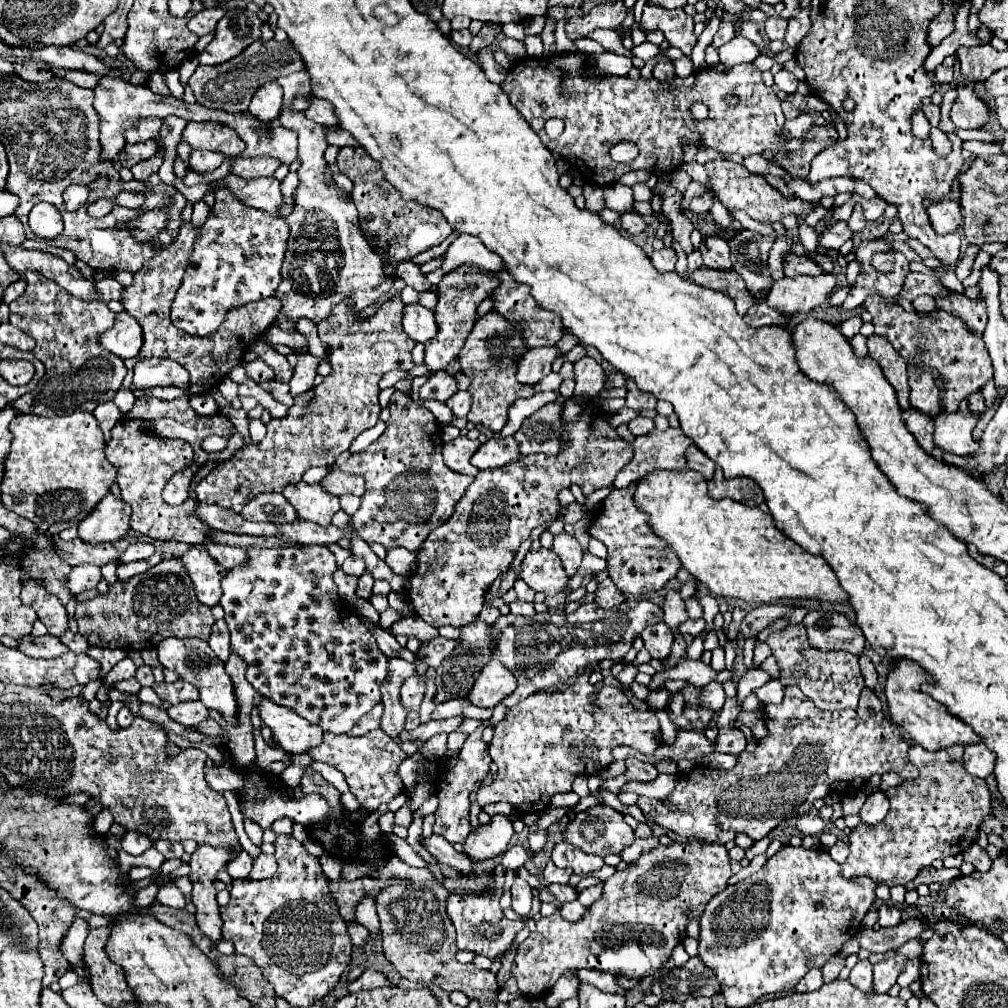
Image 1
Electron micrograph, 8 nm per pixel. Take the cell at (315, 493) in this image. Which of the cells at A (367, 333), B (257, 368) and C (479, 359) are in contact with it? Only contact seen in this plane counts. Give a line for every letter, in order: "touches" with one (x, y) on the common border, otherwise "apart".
A: touches (290, 484)
B: apart
C: apart

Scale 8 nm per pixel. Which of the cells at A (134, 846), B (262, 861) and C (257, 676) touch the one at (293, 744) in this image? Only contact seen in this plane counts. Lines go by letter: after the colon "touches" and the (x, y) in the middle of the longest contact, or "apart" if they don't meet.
A: apart
B: apart
C: touches (294, 711)

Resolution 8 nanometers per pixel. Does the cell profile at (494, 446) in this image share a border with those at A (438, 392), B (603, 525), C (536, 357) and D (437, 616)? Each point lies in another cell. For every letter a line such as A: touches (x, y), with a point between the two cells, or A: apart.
A: apart
B: apart
C: apart
D: touches (500, 466)

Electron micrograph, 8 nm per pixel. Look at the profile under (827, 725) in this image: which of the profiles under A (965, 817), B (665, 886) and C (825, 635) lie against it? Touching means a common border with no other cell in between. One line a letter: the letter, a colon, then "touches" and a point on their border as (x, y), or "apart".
A: touches (913, 764)
B: touches (715, 842)
C: apart

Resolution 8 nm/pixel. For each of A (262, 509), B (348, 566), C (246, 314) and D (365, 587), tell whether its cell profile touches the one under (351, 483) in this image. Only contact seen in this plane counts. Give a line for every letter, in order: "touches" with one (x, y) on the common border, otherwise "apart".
A: apart
B: apart
C: apart
D: apart

